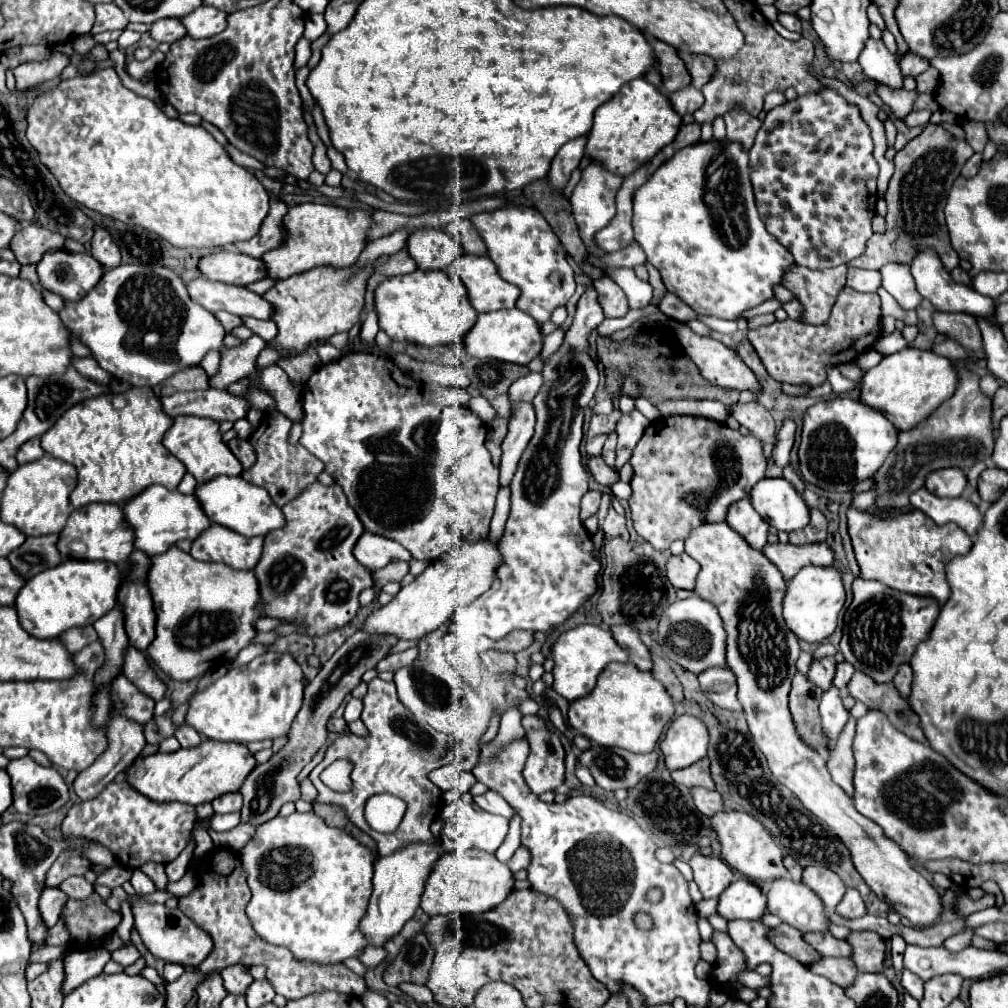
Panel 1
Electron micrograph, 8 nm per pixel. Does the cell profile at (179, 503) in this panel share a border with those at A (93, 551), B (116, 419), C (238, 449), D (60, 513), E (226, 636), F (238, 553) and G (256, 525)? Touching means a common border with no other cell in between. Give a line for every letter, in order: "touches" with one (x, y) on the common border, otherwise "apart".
A: touches (130, 524)
B: touches (148, 487)
C: apart
D: apart
E: touches (163, 552)
F: touches (202, 532)
G: touches (203, 509)

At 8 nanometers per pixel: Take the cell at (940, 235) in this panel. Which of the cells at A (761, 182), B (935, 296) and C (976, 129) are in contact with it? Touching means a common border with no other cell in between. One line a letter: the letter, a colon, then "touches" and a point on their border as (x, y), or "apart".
A: touches (863, 250)
B: touches (937, 255)
C: touches (970, 145)

